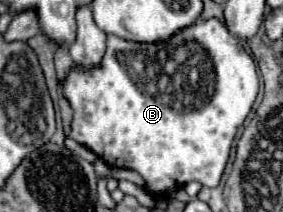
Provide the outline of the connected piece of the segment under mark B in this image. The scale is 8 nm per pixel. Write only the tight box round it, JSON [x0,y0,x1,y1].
[63,17,257,195]

